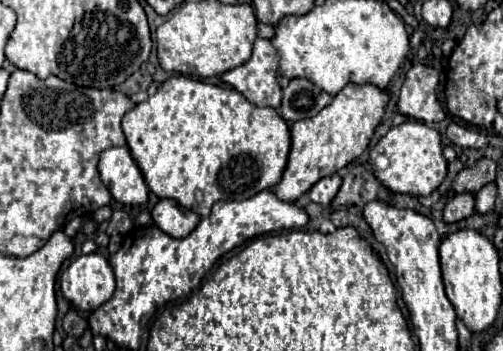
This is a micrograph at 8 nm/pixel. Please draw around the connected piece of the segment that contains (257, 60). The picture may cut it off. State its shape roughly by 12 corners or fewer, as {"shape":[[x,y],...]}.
{"shape":[[256,39],[222,81],[258,107],[280,107],[278,53]]}

